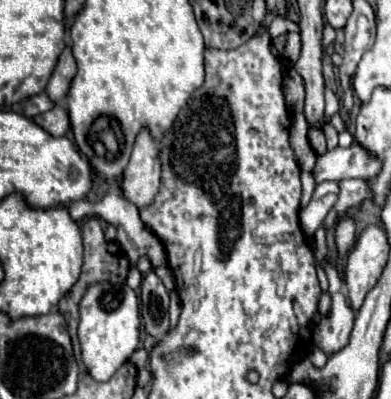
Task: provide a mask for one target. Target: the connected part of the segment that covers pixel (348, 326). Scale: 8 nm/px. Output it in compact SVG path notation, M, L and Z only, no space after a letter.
M328 260L324 264L324 272L326 272L328 282L330 282L328 292L332 296L332 312L330 312L330 316L322 318L316 324L314 344L326 354L334 354L348 344L348 338L350 338L350 332L354 326L354 312L346 302L344 282L338 274L336 262Z

